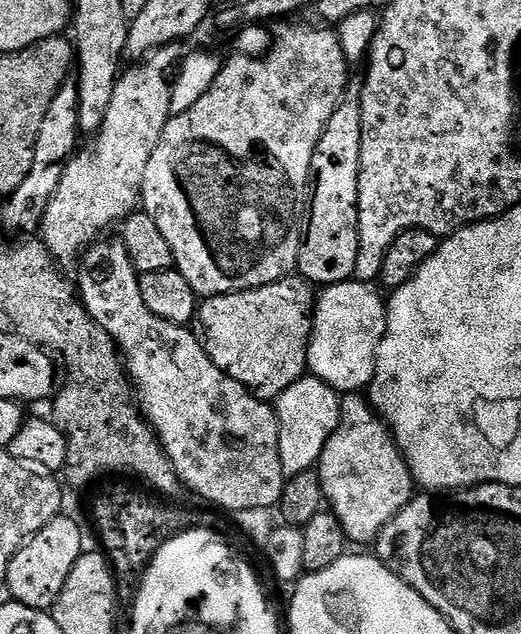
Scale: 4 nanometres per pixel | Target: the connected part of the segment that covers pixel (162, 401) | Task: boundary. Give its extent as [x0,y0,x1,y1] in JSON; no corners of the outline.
[77,241,285,513]

